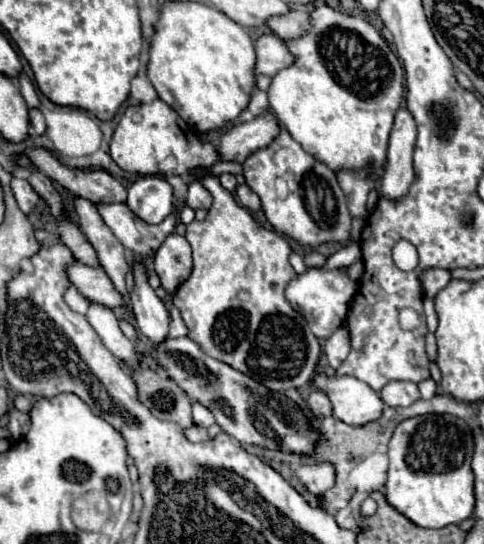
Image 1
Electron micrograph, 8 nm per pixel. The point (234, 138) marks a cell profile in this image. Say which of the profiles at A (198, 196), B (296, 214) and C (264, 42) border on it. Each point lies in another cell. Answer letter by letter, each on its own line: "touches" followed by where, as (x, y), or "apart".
A: apart
B: touches (263, 146)
C: apart

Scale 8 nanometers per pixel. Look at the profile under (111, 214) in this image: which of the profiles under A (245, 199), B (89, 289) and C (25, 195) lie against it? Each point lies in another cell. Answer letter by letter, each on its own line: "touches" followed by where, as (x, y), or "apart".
A: apart
B: apart
C: apart

